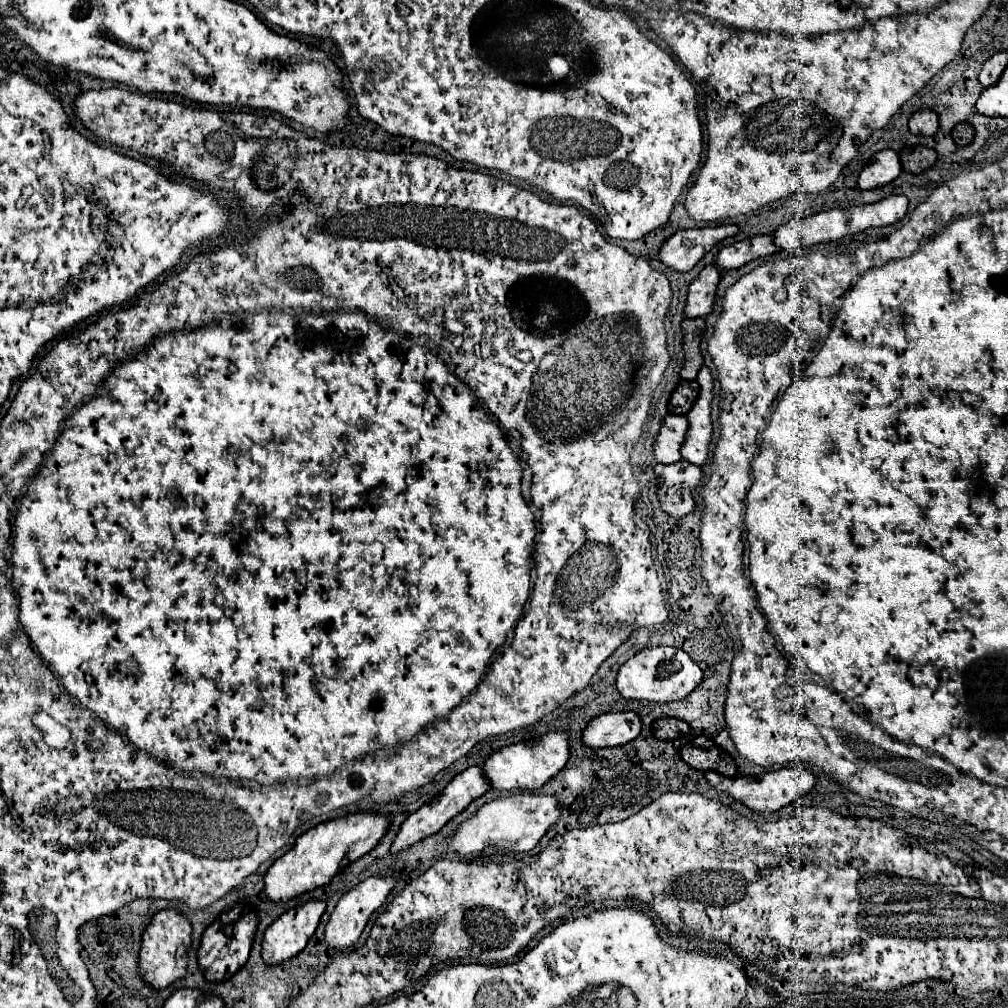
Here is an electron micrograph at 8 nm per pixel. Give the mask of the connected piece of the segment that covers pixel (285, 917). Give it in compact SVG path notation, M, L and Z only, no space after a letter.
M307 901L301 907L285 911L263 937L261 957L267 963L281 963L295 957L315 933L321 915L325 913L325 901Z

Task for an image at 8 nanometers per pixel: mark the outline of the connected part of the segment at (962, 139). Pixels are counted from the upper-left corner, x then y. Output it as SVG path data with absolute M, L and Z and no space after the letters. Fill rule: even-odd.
M959 123L953 128L951 136L955 137L955 141L957 141L959 147L964 147L973 141L975 131L969 123Z

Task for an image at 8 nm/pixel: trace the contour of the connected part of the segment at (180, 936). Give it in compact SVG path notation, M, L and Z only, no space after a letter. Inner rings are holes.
M165 909L165 911L155 913L153 921L149 923L143 935L143 947L139 955L141 957L139 971L145 983L151 983L155 989L163 989L187 973L187 961L189 961L187 949L191 947L191 931L193 927L181 911Z

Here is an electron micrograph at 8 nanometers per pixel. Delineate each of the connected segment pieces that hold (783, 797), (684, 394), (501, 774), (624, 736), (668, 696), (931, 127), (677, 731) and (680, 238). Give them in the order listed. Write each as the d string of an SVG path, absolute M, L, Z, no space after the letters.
M793 767L769 771L769 773L757 775L757 777L725 777L725 775L715 773L715 771L705 773L705 777L709 777L709 785L713 785L715 789L731 795L733 799L741 801L749 809L753 809L753 811L769 811L769 813L785 807L787 803L795 801L799 795L809 793L817 783L817 777L809 769L793 769Z
M681 381L669 399L669 411L673 415L687 415L697 401L699 383L697 381Z
M549 731L539 737L535 743L517 743L495 751L485 763L483 769L493 785L493 789L511 791L511 789L541 789L551 777L555 777L569 761L571 743L567 731Z
M619 711L595 717L583 731L583 741L589 747L617 747L637 739L639 733L641 717L633 711Z
M649 647L625 661L617 675L617 689L625 699L669 703L687 697L703 681L701 667L677 647Z
M917 111L909 119L913 135L935 135L939 131L939 117L933 111Z
M667 717L667 719L657 719L653 723L653 735L657 739L681 739L689 733L691 733L691 727L681 719Z
M719 225L703 229L687 229L671 235L659 251L661 261L675 271L691 271L703 255L719 241L733 237L739 231L737 225Z

